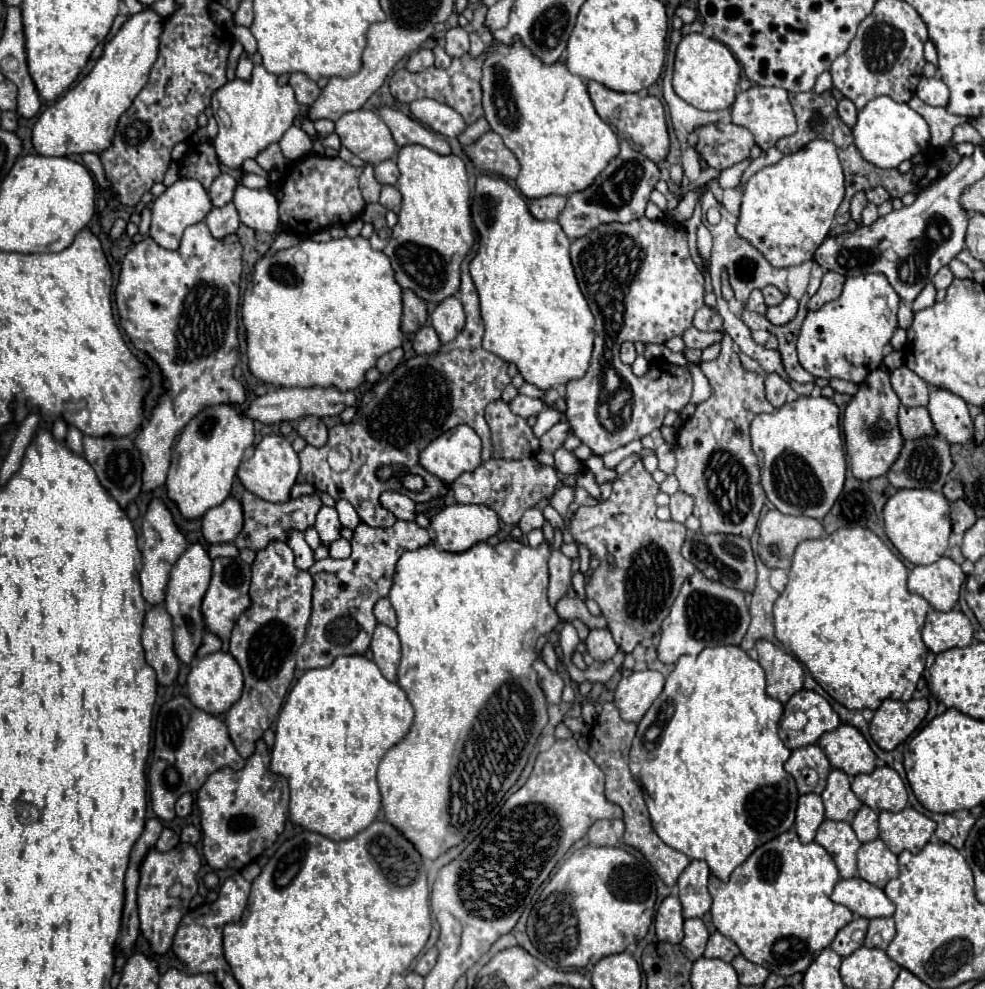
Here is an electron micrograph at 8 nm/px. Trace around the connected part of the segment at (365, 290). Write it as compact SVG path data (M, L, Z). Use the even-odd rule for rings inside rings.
M345 236L329 242L303 240L275 256L263 256L255 264L251 286L241 304L251 374L273 386L335 386L341 392L355 390L363 384L365 372L375 366L379 356L403 344L401 296L403 288L395 280L389 256L373 250L363 236Z

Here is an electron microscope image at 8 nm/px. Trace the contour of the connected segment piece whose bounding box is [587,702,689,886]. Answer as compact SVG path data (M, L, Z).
M605 702L603 704L603 712L597 716L597 722L591 730L589 736L589 750L587 754L593 758L593 762L605 772L605 796L609 802L621 806L623 810L623 822L625 822L625 834L623 834L623 842L627 846L633 846L635 850L639 850L649 864L655 868L655 872L659 874L659 878L667 884L667 886L675 886L679 874L685 870L685 866L689 864L689 858L679 852L673 850L671 846L667 846L653 830L651 820L649 820L649 812L643 800L643 790L641 786L635 782L635 778L629 772L629 748L631 748L631 740L637 732L637 724L635 722L625 722L619 716L619 710L615 708L613 702Z

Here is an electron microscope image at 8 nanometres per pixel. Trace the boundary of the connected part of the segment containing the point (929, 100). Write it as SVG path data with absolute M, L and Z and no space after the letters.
M921 78L917 86L917 96L931 106L947 106L949 88L939 78Z

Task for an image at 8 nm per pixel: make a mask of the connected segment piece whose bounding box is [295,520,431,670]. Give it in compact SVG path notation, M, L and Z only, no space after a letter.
M397 520L391 528L371 528L359 524L351 538L351 556L343 560L323 558L309 568L315 580L313 586L313 608L305 634L305 644L297 652L297 668L323 668L329 666L337 656L365 654L369 648L377 620L373 606L379 598L389 594L393 584L393 572L399 556L407 550L417 550L431 542L431 532L417 526L415 522Z

